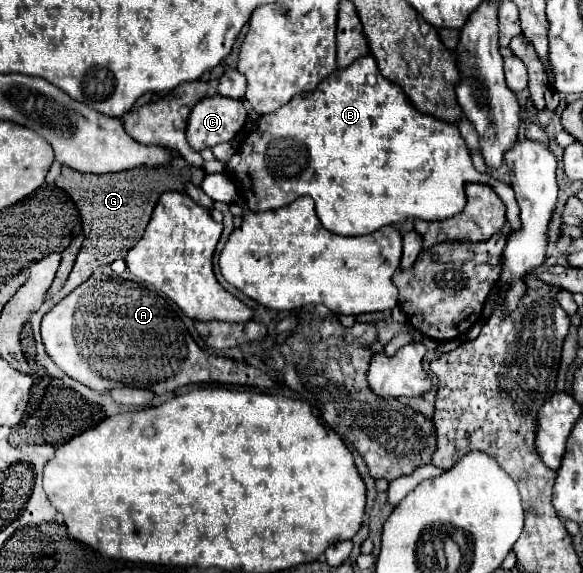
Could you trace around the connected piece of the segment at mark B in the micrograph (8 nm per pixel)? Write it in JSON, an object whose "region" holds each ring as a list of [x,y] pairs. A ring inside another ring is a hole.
{"region":[[[373,55],[357,59],[347,69],[337,69],[333,75],[323,79],[323,83],[319,83],[315,93],[295,97],[283,109],[263,115],[257,131],[245,137],[241,149],[227,165],[221,161],[209,161],[203,165],[203,169],[207,173],[225,171],[233,175],[251,213],[279,209],[297,197],[309,195],[315,201],[315,211],[321,225],[337,235],[367,235],[383,225],[395,225],[405,219],[449,219],[461,213],[465,207],[465,183],[489,183],[507,207],[511,233],[521,231],[519,205],[513,189],[489,174],[477,173],[471,165],[467,145],[457,125],[415,111],[415,107],[405,99],[403,89],[381,77]],[[369,73],[377,75],[375,87],[367,83]]]}

